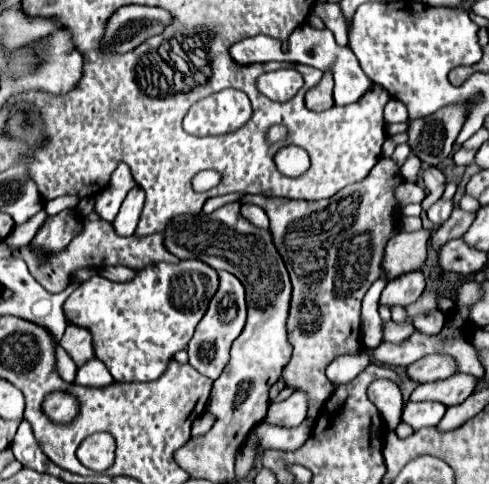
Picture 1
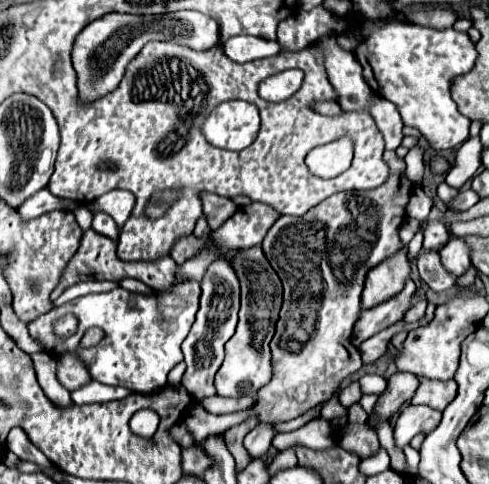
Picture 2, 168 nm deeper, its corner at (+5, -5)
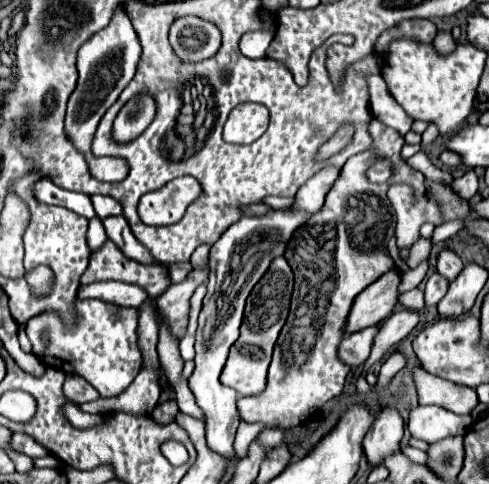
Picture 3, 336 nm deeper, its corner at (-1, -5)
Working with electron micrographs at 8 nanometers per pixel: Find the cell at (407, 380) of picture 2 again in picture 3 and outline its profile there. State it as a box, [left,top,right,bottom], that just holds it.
[364,407,404,467]

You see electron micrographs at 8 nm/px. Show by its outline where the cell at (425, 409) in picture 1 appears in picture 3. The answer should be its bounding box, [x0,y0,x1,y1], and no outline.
[408,407,472,443]

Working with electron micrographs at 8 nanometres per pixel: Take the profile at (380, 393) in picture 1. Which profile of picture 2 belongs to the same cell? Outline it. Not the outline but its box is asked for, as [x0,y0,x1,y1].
[360,375,386,395]

